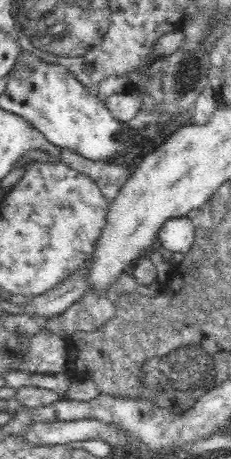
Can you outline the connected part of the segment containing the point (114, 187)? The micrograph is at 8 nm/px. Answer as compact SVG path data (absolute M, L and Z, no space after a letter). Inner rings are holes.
M60 148L60 165L87 174L98 183L108 202L114 202L122 192L126 182L132 178L130 162L122 158L104 157L92 159L74 152L69 148Z

